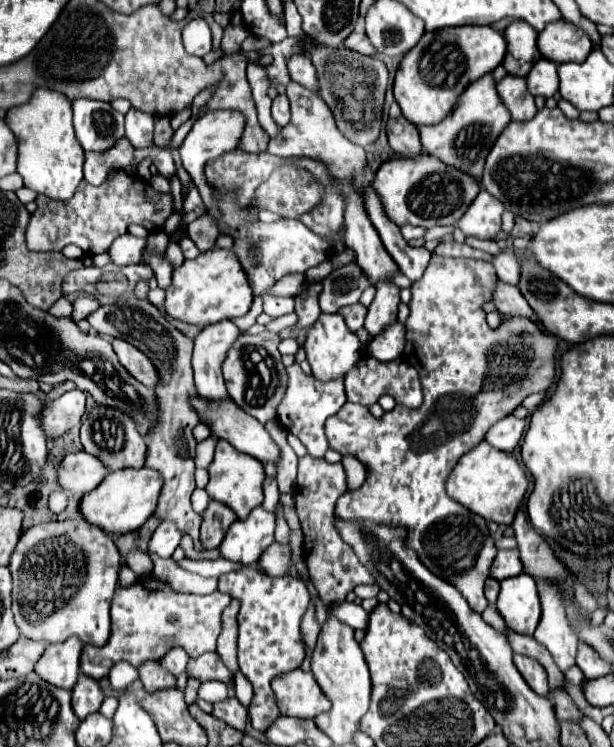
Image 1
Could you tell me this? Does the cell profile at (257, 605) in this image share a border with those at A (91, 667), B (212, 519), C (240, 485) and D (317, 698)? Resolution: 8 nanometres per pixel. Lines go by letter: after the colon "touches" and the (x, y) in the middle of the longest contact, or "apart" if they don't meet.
A: touches (224, 592)
B: apart
C: apart
D: touches (274, 691)

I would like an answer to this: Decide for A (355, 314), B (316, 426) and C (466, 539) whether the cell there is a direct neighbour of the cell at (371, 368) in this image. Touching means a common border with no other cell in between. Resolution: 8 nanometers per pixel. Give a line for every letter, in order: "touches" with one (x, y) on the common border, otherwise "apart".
A: apart
B: touches (344, 391)
C: touches (420, 384)

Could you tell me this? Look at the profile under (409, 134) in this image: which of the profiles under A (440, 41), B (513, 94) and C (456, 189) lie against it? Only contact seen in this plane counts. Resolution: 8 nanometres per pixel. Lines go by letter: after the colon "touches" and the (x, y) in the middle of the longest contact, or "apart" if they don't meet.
A: touches (409, 120)
B: apart
C: touches (408, 157)

